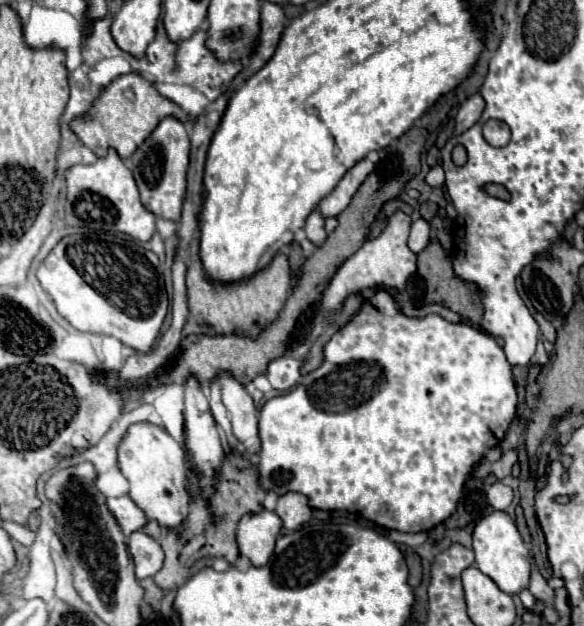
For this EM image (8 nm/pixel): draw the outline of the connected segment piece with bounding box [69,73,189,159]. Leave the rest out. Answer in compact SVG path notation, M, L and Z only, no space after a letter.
M127 73L113 79L109 87L105 87L105 91L93 101L89 111L83 117L75 117L69 127L79 137L79 141L87 145L97 157L103 157L107 153L107 147L115 147L121 159L127 159L149 137L159 121L169 115L181 121L189 119L173 101L159 95L151 81L147 81L143 75Z

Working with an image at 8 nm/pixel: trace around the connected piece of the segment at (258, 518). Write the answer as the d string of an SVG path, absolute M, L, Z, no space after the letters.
M275 511L245 515L237 527L237 545L251 565L265 565L275 549L275 539L281 531L281 519Z

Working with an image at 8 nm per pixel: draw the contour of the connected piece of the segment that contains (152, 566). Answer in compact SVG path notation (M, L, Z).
M143 531L131 533L127 539L127 545L129 545L129 553L135 563L137 579L153 577L163 567L163 549L147 533Z

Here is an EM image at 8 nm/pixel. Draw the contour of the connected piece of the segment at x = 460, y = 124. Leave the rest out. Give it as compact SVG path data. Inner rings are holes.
M479 93L465 99L461 103L461 107L459 107L457 117L455 117L455 131L453 133L459 135L459 133L467 131L471 125L475 125L479 121L481 113L483 113L483 107L485 107L485 101L483 101L483 97Z

